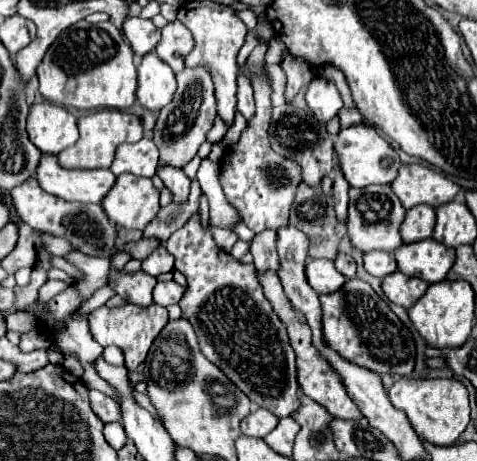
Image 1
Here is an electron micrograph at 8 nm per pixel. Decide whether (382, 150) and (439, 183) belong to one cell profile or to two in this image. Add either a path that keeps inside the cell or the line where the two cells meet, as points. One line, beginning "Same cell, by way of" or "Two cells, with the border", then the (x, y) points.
Two cells, with the border (391, 185), (393, 183), (393, 180), (395, 180), (395, 178), (398, 176), (398, 171), (402, 164)

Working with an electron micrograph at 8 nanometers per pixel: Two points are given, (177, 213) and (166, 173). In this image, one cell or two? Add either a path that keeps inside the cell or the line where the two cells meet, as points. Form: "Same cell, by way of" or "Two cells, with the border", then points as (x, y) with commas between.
Two cells, with the border (173, 202), (181, 203), (187, 200), (190, 194), (190, 187), (192, 181)

